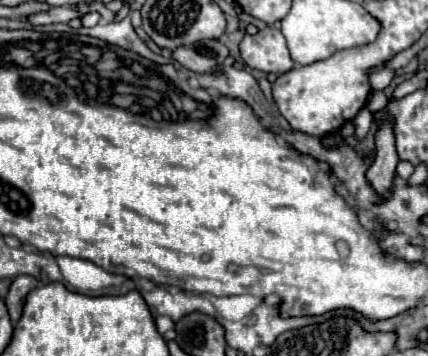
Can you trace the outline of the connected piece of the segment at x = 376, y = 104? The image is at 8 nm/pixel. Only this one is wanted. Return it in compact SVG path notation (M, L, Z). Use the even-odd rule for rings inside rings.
M374 91L374 93L370 93L366 109L372 111L372 113L376 113L376 111L382 111L386 107L386 103L388 103L388 97L382 91Z

